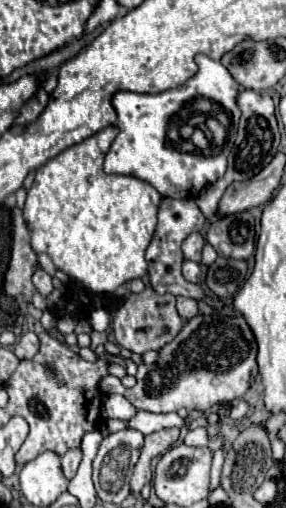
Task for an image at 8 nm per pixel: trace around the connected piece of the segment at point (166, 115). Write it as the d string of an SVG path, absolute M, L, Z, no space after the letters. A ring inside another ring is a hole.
M206 55L196 57L198 73L182 83L176 89L168 89L156 95L140 95L132 91L118 91L112 99L112 105L118 113L118 137L114 139L110 151L106 153L104 171L134 175L142 181L148 181L162 197L178 197L178 199L196 199L198 193L220 179L226 173L226 155L214 151L214 143L192 143L190 141L190 119L196 115L196 107L192 101L208 99L216 105L216 119L228 129L234 131L238 127L238 93L240 87L230 77L228 69Z

